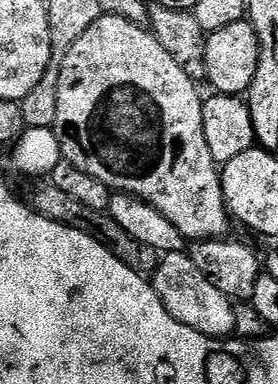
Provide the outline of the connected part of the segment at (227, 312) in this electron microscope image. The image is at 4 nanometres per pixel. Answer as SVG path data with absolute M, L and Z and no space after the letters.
M190 253L163 254L159 267L153 275L153 285L161 304L165 304L165 308L169 312L169 316L173 316L173 320L210 338L224 339L235 334L235 306L232 299L227 298L225 292L221 292L221 288L217 288L217 284L213 284L213 280L209 280L209 276L205 276L205 272L201 272L201 268L197 268L197 264L193 264Z

